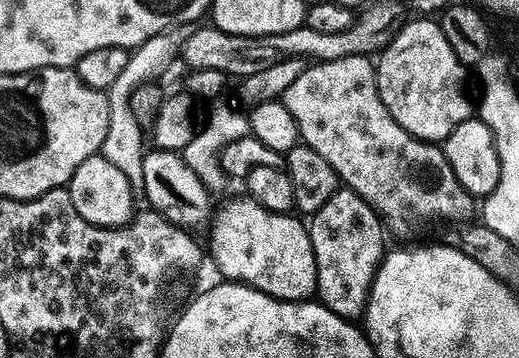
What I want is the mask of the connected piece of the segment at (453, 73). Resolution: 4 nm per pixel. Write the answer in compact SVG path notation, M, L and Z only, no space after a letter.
M432 18L416 19L420 20L409 19L379 53L375 61L376 92L402 130L419 140L443 142L458 122L470 119L474 104L464 93L465 65L450 50L439 23Z

